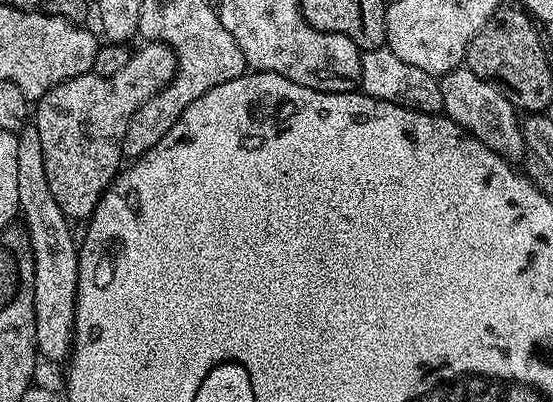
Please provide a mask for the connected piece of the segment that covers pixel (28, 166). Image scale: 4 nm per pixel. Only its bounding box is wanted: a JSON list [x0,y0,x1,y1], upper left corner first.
[17,124,79,363]

